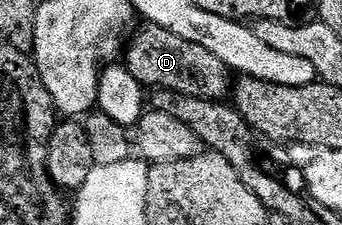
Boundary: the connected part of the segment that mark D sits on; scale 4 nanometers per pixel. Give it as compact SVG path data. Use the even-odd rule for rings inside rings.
M148 22L140 26L142 28L138 27L132 33L124 49L123 63L146 90L162 88L168 92L187 94L191 98L218 102L224 101L230 95L231 69L222 60L215 58L211 50L203 50L203 46L187 42L187 38L179 38L179 34L163 30L163 26L155 26Z

